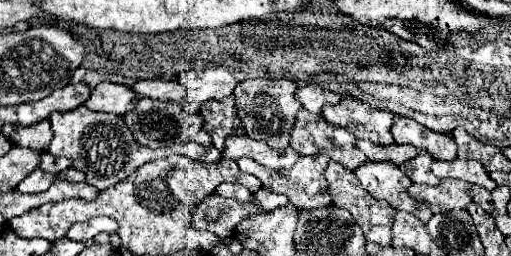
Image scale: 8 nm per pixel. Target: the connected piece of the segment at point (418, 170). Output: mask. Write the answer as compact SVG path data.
M419 151L419 155L407 163L401 165L401 171L413 181L413 183L425 183L425 185L439 185L439 179L431 171L431 155L427 151Z

